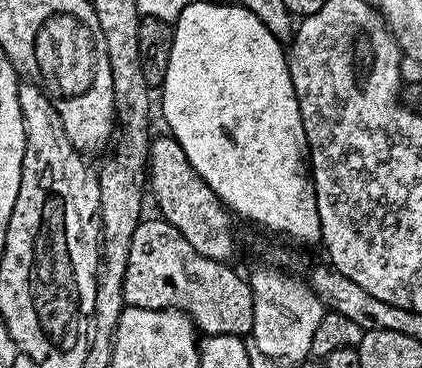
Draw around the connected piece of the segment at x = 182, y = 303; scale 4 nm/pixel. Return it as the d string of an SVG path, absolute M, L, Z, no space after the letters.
M154 217L142 218L135 229L135 237L131 237L131 253L127 253L127 273L123 277L123 297L126 304L139 309L167 309L181 311L192 319L198 332L211 335L248 336L253 329L253 288L248 278L229 268L228 262L216 263L214 259L203 257L203 253L195 253L191 245L187 245L187 237L179 233L167 220Z

